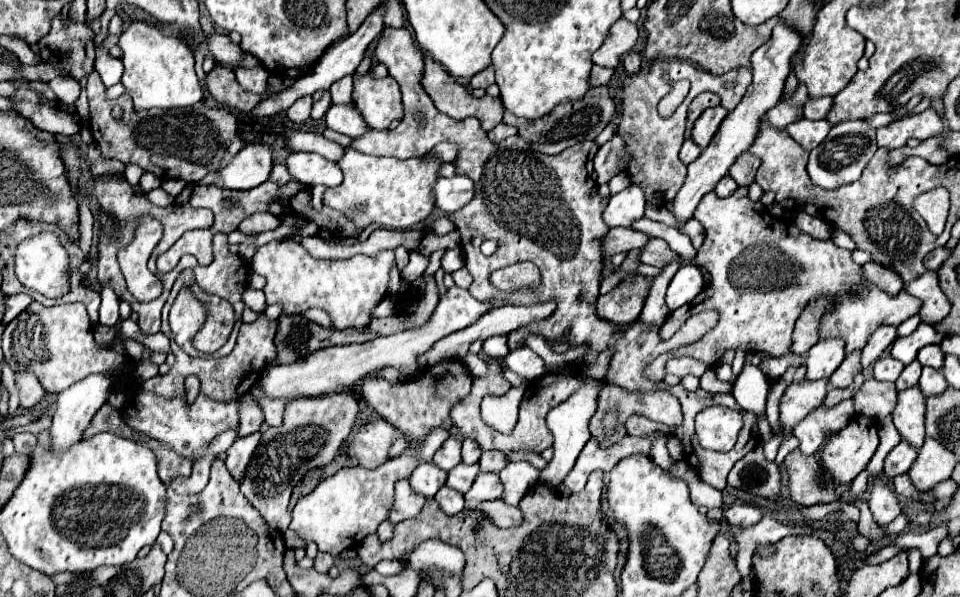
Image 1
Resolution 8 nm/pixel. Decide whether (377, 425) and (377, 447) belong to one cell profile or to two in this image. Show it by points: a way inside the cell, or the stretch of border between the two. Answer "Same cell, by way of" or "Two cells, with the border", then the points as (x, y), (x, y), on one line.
Same cell, by way of (378, 436)

